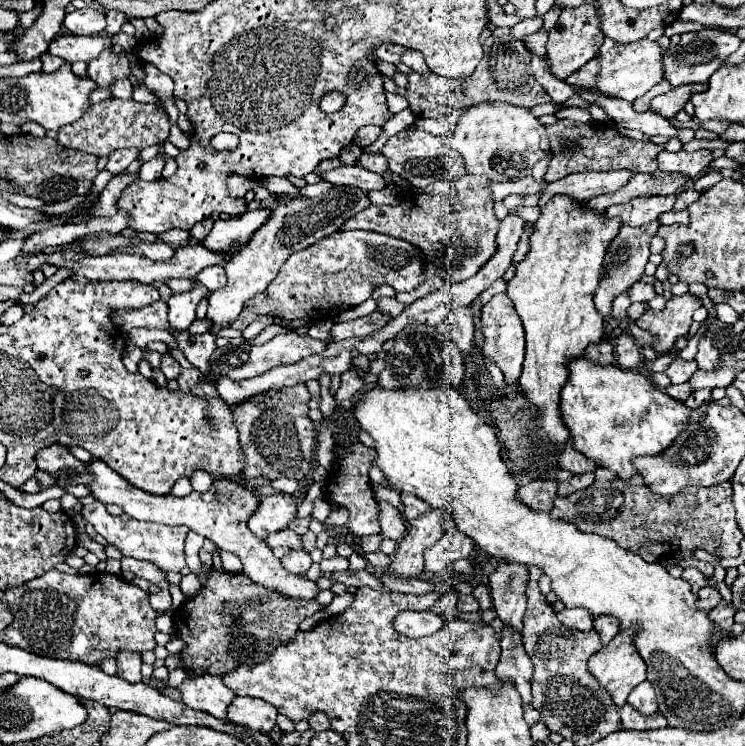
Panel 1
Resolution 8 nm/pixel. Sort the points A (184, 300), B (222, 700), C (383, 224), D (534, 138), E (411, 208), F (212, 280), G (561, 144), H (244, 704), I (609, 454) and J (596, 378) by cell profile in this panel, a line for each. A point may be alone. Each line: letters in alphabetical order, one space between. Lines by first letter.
A
B
C E
D
F
G
H
I J

